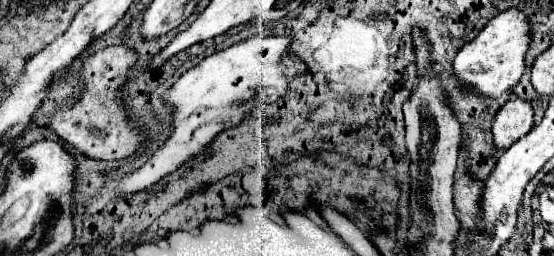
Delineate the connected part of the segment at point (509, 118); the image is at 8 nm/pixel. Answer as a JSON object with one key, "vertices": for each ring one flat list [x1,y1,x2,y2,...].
{"vertices":[[512,98,508,100,492,120,494,146,498,152,510,148,516,140,526,136,534,126,534,110,530,102]]}

